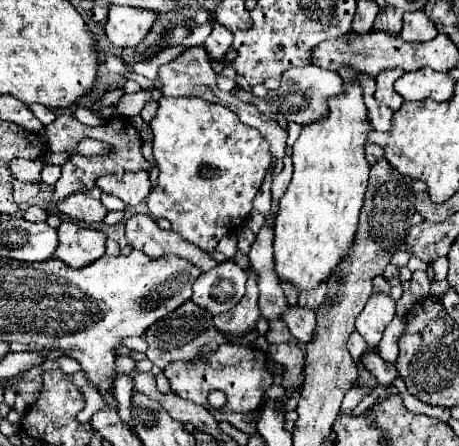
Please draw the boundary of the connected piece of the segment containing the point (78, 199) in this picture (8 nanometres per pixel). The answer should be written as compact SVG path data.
M80 192L66 196L64 200L58 202L56 208L58 208L58 212L62 212L70 218L82 220L82 222L100 222L108 214L108 210L100 204L100 200L96 200L88 194L80 194Z

